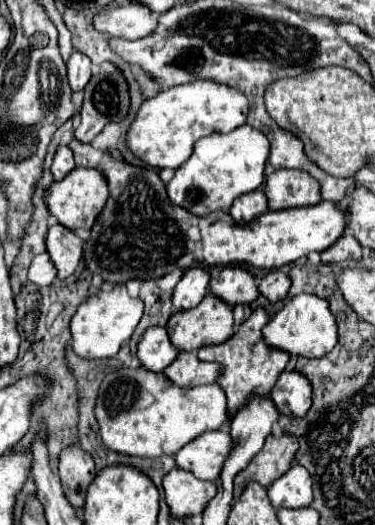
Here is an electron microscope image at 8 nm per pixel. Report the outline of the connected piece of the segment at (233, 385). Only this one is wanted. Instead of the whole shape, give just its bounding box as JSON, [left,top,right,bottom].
[199,308,289,414]

